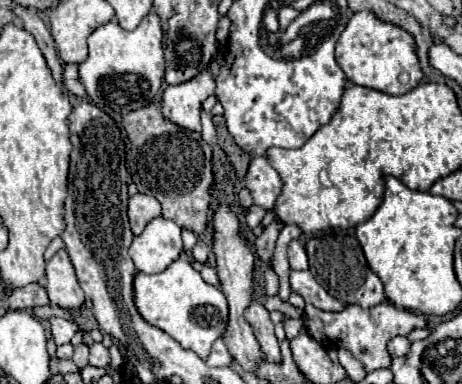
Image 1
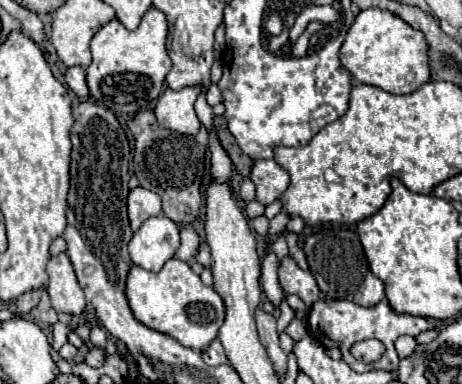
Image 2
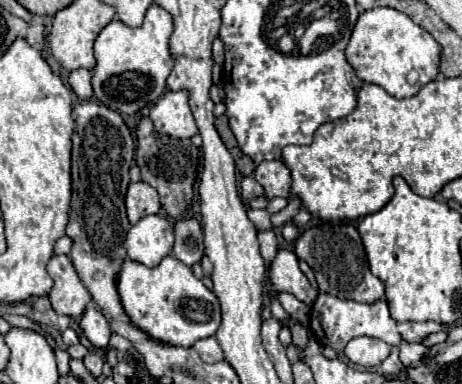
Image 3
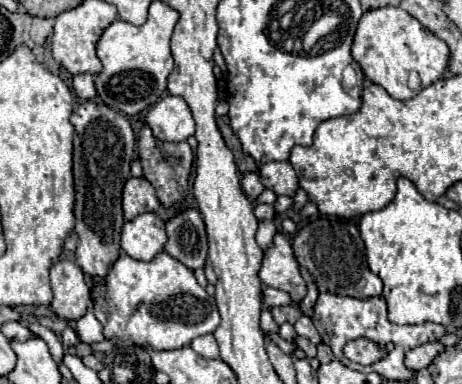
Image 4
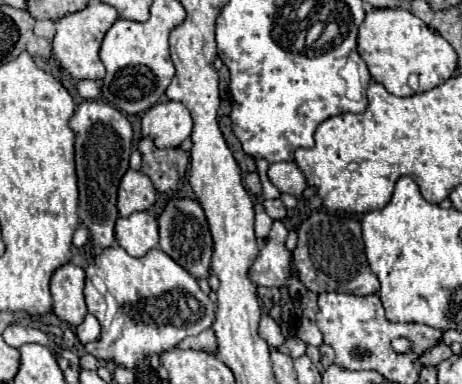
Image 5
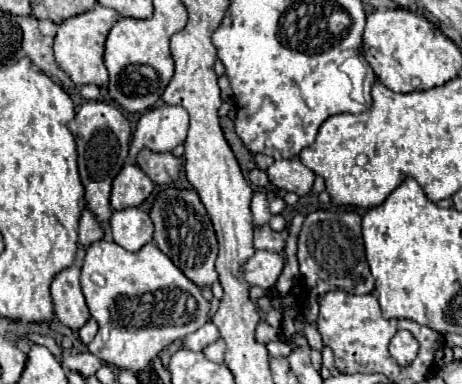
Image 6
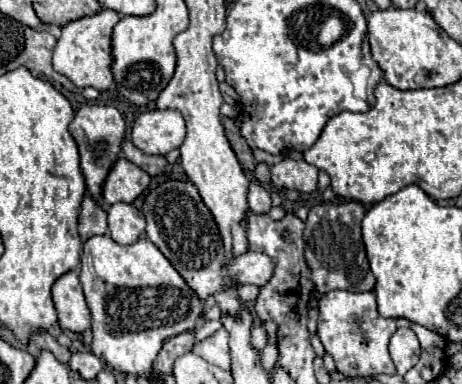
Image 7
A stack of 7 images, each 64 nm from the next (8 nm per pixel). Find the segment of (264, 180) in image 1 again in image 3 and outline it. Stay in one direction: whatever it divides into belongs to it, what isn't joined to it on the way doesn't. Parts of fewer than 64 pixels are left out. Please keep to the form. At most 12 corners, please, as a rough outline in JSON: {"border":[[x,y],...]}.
{"border":[[282,160],[260,162],[254,180],[264,198],[288,198],[290,172]]}

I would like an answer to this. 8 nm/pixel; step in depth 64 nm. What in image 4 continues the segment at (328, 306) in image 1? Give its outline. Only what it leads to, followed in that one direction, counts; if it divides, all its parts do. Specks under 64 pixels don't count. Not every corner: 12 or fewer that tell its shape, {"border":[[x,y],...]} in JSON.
{"border":[[280,232],[264,252],[262,284],[302,302],[306,282],[288,236]]}

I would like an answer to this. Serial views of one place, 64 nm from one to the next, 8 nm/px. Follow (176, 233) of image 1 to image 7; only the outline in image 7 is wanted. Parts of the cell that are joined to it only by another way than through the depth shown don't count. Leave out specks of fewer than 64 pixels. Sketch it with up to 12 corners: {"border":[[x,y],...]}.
{"border":[[134,204],[108,210],[108,230],[118,244],[144,236],[144,214]]}

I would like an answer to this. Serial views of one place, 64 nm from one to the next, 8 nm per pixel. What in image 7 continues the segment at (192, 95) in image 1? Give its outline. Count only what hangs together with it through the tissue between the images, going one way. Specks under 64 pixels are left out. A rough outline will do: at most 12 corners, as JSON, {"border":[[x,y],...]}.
{"border":[[168,108],[142,112],[130,140],[164,156],[186,136],[184,116]]}

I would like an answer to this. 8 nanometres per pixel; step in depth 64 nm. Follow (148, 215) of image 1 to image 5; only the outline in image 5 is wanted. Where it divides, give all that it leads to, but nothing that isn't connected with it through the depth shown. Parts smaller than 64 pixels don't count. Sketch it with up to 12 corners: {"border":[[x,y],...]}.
{"border":[[128,170],[118,188],[120,216],[150,210],[156,190]]}

